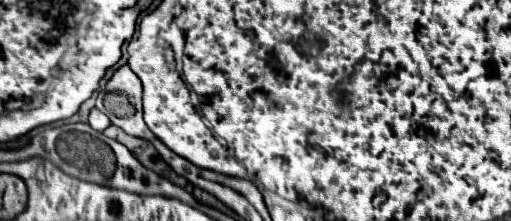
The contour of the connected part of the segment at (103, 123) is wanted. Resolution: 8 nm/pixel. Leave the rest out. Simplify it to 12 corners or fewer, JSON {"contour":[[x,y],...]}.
{"contour":[[99,109],[89,113],[89,125],[105,131],[111,125],[109,117]]}

